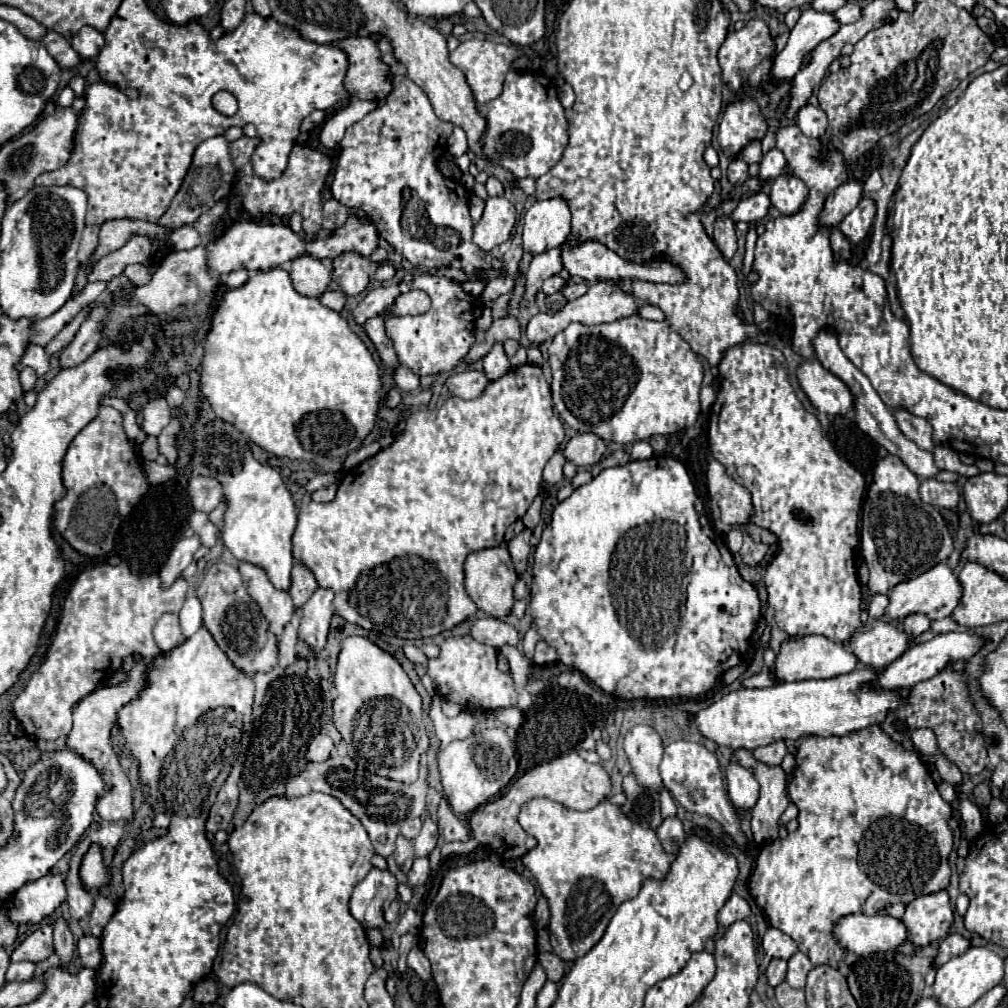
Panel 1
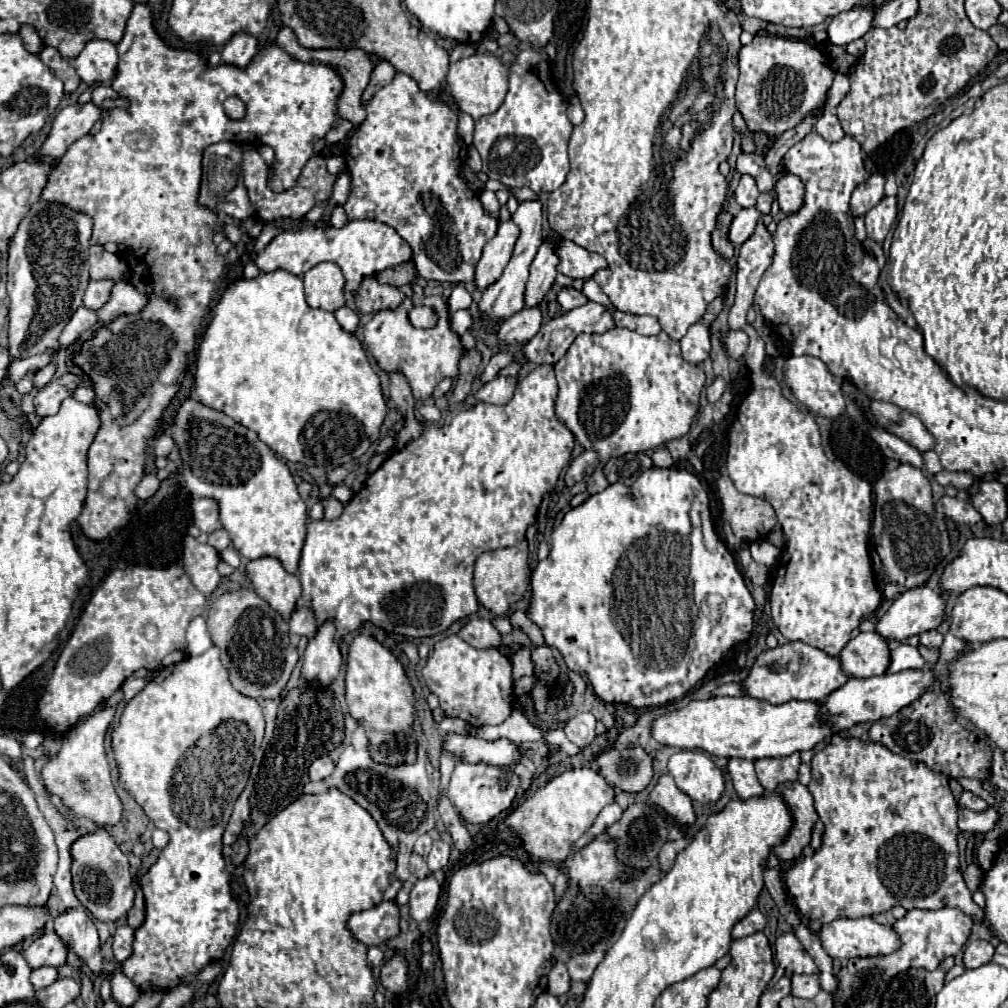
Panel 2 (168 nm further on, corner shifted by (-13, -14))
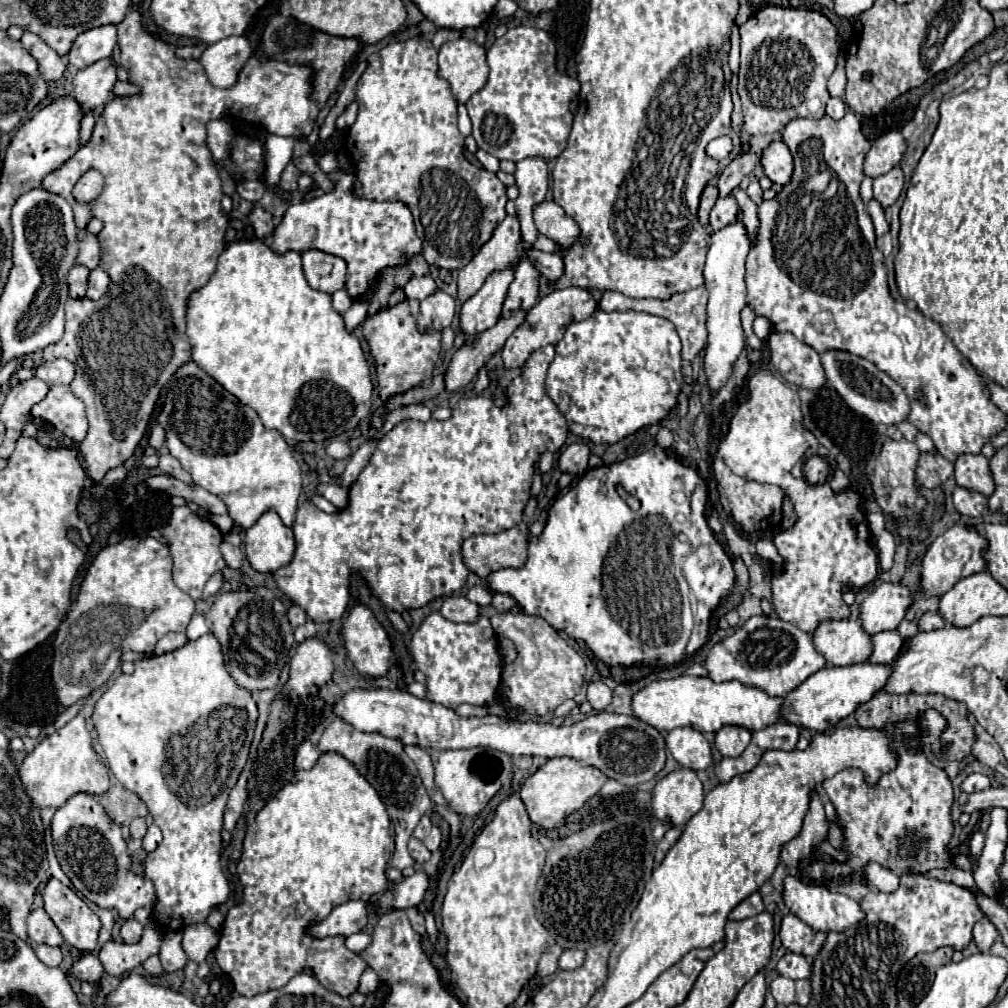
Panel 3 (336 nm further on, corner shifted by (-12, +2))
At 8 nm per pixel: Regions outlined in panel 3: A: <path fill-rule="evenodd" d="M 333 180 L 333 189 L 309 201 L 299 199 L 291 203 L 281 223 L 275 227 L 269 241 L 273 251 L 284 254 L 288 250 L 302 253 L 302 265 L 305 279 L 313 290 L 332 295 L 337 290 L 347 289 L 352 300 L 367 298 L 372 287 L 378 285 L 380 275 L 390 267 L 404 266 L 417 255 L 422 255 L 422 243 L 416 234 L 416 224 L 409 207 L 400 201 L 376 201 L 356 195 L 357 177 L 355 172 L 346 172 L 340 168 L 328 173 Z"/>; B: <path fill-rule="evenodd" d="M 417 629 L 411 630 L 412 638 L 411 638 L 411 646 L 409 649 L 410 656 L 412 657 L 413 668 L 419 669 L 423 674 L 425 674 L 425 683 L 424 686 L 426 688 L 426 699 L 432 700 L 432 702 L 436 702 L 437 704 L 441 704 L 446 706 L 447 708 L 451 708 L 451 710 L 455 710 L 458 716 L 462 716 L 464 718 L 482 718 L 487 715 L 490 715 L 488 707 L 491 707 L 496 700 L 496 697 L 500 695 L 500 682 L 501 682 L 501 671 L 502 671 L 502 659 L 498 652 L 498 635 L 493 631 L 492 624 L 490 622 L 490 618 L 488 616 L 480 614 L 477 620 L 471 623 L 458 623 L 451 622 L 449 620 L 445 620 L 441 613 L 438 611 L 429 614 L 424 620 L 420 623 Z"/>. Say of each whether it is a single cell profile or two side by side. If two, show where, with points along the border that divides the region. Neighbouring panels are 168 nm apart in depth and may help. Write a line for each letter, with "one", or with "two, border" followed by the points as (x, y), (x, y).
A: two, border (301, 252), (314, 248), (340, 257), (346, 263), (346, 288)
B: two, border (487, 707), (464, 702), (454, 709)

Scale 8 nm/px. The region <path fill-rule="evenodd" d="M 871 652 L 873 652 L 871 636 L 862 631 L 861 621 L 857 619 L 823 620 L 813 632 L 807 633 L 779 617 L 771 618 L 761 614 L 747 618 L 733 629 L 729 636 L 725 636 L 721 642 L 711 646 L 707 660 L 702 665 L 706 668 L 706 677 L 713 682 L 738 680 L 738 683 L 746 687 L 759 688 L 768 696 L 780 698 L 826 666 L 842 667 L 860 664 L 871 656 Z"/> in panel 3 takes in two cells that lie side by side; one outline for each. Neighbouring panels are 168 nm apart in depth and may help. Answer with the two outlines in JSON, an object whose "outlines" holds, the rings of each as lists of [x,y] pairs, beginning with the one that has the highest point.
{"outlines":[[[[764,614],[747,618],[729,636],[711,646],[706,659],[702,665],[706,668],[706,677],[713,682],[738,680],[774,698],[793,691],[809,676],[826,668],[825,658],[814,647],[810,633],[779,617]]],[[[857,619],[823,620],[810,635],[829,667],[860,664],[873,652],[871,636],[862,631]]]]}

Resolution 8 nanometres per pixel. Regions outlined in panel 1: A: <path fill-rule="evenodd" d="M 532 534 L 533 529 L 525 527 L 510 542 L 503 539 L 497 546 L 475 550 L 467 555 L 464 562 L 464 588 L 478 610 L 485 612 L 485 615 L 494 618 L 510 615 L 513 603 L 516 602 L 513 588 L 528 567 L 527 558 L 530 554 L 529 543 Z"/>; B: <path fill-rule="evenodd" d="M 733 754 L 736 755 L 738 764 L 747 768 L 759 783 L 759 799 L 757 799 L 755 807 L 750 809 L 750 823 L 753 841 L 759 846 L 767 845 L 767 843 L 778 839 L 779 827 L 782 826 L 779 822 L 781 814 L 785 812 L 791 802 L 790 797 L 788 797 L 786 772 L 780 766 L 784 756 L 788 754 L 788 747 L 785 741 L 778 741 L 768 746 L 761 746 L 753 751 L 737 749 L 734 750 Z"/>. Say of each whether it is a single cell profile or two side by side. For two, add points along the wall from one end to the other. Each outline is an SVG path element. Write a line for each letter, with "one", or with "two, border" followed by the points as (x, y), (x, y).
A: two, border (508, 542), (508, 552), (515, 569), (521, 574)
B: two, border (751, 751), (750, 753), (756, 759), (768, 765), (779, 765)

